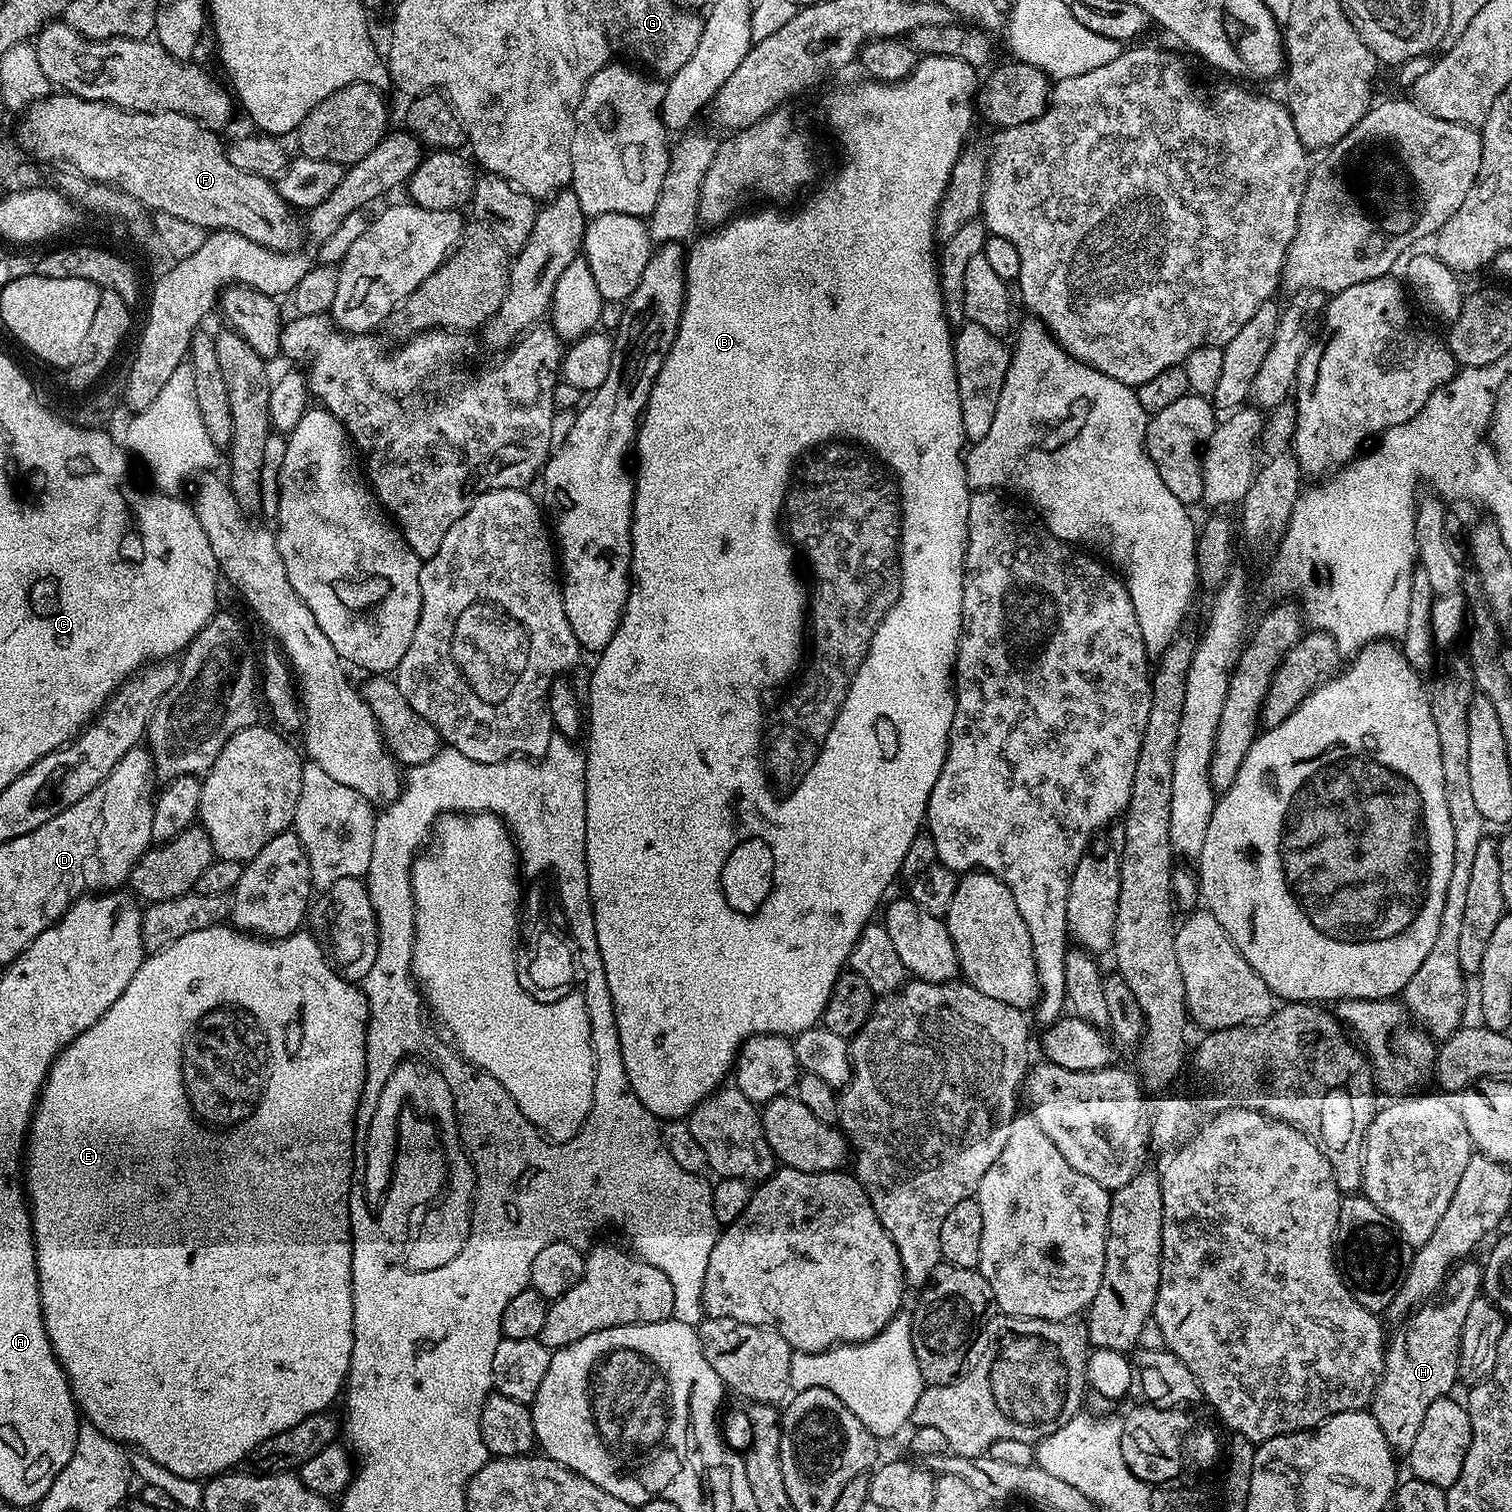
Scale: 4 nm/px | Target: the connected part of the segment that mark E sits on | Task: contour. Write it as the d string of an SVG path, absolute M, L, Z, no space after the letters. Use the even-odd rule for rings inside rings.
M217 926L217 927L215 927L215 928L207 928L207 929L206 929L206 930L194 930L194 931L193 931L193 932L191 932L191 933L190 933L190 934L182 934L182 938L178 938L178 939L177 939L177 940L175 940L175 941L174 941L174 943L173 943L173 944L167 944L167 946L165 946L165 948L163 948L163 949L162 949L162 951L161 951L161 952L154 952L154 953L151 953L151 954L148 954L148 955L145 955L145 958L144 958L144 961L143 961L143 962L142 962L142 963L141 963L141 964L140 964L140 965L139 965L139 966L138 966L138 974L134 974L134 978L130 978L130 986L126 986L126 990L122 990L122 998L118 998L118 1002L114 1002L114 1006L110 1006L110 1010L106 1010L106 1014L102 1014L102 1018L101 1018L101 1019L100 1019L100 1020L99 1020L99 1021L98 1021L98 1022L94 1022L94 1026L90 1026L90 1030L86 1030L86 1031L85 1031L85 1032L83 1032L83 1033L82 1033L82 1034L80 1034L80 1035L79 1035L79 1036L78 1036L78 1038L74 1038L74 1042L70 1042L70 1046L66 1046L66 1047L65 1047L65 1048L63 1048L63 1050L61 1050L61 1052L60 1052L60 1054L59 1054L59 1056L57 1056L57 1057L56 1057L56 1060L55 1060L55 1061L54 1061L54 1062L53 1062L53 1063L52 1063L52 1069L51 1069L51 1070L50 1070L50 1071L48 1071L48 1077L47 1077L47 1078L46 1078L46 1082L45 1082L45 1083L44 1083L44 1088L43 1088L43 1090L42 1090L42 1091L40 1091L40 1099L39 1099L39 1100L37 1100L37 1102L36 1102L36 1110L35 1110L35 1112L33 1112L33 1113L32 1113L32 1124L31 1124L31 1125L30 1125L30 1126L29 1126L29 1127L28 1127L28 1138L27 1138L27 1141L26 1141L26 1163L25 1163L25 1164L24 1164L24 1165L23 1165L23 1170L24 1170L24 1183L25 1183L25 1185L26 1185L26 1195L27 1195L27 1197L28 1197L28 1206L29 1206L29 1209L30 1209L30 1211L31 1211L31 1214L32 1214L32 1237L33 1237L33 1238L34 1238L34 1242L35 1242L35 1243L36 1243L36 1269L37 1269L37 1270L38 1270L38 1286L39 1286L39 1287L40 1287L40 1305L41 1305L41 1306L42 1306L42 1318L43 1318L43 1319L44 1319L44 1325L45 1325L45 1326L46 1326L46 1334L47 1334L47 1335L48 1335L48 1337L49 1337L49 1338L50 1338L50 1346L51 1346L51 1347L52 1347L52 1349L53 1349L53 1350L54 1350L54 1354L55 1354L55 1355L56 1355L56 1357L57 1357L57 1358L58 1358L58 1362L59 1362L59 1363L60 1363L60 1365L61 1365L61 1366L62 1366L62 1370L63 1370L63 1371L64 1371L64 1373L65 1373L65 1374L66 1374L66 1378L67 1378L67 1379L68 1379L68 1384L69 1384L69 1385L70 1385L70 1386L71 1386L71 1388L72 1388L72 1397L73 1397L73 1398L75 1398L75 1400L76 1400L76 1406L77 1406L77 1409L79 1409L79 1411L80 1411L80 1412L81 1412L81 1413L82 1413L82 1416L83 1416L83 1419L84 1419L84 1420L85 1420L85 1421L87 1421L87 1423L89 1423L89 1424L92 1424L92 1425L94 1425L94 1427L97 1427L97 1428L98 1428L98 1430L99 1430L99 1431L101 1431L101 1432L102 1432L102 1434L104 1434L104 1435L106 1435L106 1436L108 1436L108 1437L110 1437L110 1438L111 1438L111 1439L112 1439L112 1440L117 1440L117 1441L119 1441L119 1442L120 1442L120 1443L121 1443L121 1444L123 1444L123 1445L125 1445L125 1446L131 1446L131 1444L133 1444L133 1446L134 1446L134 1448L133 1448L133 1449L136 1449L136 1450L139 1450L139 1451L140 1451L140 1452L141 1452L141 1453L144 1453L144 1454L145 1454L145 1455L147 1455L147 1456L148 1456L148 1457L149 1457L149 1458L150 1458L150 1459L153 1459L153 1460L154 1460L154 1462L156 1462L156 1463L157 1463L157 1464L158 1464L158 1465L159 1465L159 1466L162 1466L162 1467L165 1467L165 1468L166 1468L166 1470L170 1470L170 1471L173 1471L173 1472L174 1472L174 1474L176 1474L176 1475L180 1475L180 1476L181 1476L181 1477L182 1477L182 1478L186 1478L186 1479L192 1479L192 1480L196 1480L196 1481L199 1481L199 1482L200 1482L200 1481L203 1481L203 1480L204 1480L204 1479L205 1479L205 1478L211 1478L211 1477L216 1477L216 1476L218 1476L218 1475L219 1475L219 1474L221 1474L221 1473L227 1473L227 1472L228 1472L228 1471L229 1471L229 1470L232 1470L232 1469L235 1469L235 1468L236 1468L236 1467L237 1467L237 1465L236 1465L236 1463L238 1463L238 1462L239 1462L239 1460L240 1460L240 1463L241 1463L241 1461L243 1461L243 1460L244 1460L244 1459L245 1459L245 1457L247 1457L247 1455L248 1455L248 1452L250 1452L250 1451L252 1451L252 1450L254 1450L254 1448L255 1448L255 1447L256 1447L256 1446L258 1446L258 1445L259 1445L259 1444L260 1444L260 1443L262 1443L262 1441L263 1441L263 1440L264 1440L264 1439L268 1439L268 1438L270 1438L270 1436L271 1436L271 1435L276 1435L276 1434L278 1434L278 1433L279 1433L279 1432L280 1432L280 1431L284 1431L284 1430L290 1430L290 1428L291 1428L291 1427L292 1427L292 1426L294 1426L294 1425L295 1425L295 1424L296 1424L296 1423L298 1423L298 1422L302 1422L302 1420L303 1420L303 1419L306 1419L306 1418L307 1418L307 1416L310 1416L310 1415L314 1415L314 1414L315 1414L315 1413L316 1413L316 1412L322 1412L322 1411L325 1411L325 1410L328 1410L328 1409L331 1409L331 1408L332 1408L332 1406L331 1406L331 1404L332 1404L332 1399L334 1399L334 1398L335 1398L335 1396L336 1396L336 1395L337 1395L337 1396L336 1396L336 1399L337 1399L337 1397L339 1397L339 1396L340 1396L340 1395L341 1395L341 1392L342 1392L342 1389L343 1389L343 1388L344 1388L344 1387L345 1387L345 1384L346 1384L346 1381L347 1381L347 1378L348 1378L348 1369L349 1369L349 1368L351 1368L351 1366L352 1366L352 1319L353 1319L353 1318L354 1318L354 1310L353 1310L353 1309L352 1309L352 1215L351 1215L351 1214L350 1214L350 1206L349 1206L349 1205L348 1205L348 1199L349 1199L349 1198L350 1198L350 1190L351 1190L351 1189L352 1189L352 1171L353 1171L353 1170L354 1170L354 1158L353 1158L353 1157L352 1157L352 1140L353 1140L353 1139L354 1139L354 1138L355 1138L355 1136L356 1136L356 1121L355 1121L355 1119L356 1119L356 1111L357 1111L357 1110L358 1110L358 1102L359 1102L359 1101L360 1101L360 1095L361 1095L361 1094L362 1094L362 1090L363 1090L363 1089L364 1089L364 1083L365 1083L365 1082L366 1082L366 1030L367 1030L367 1029L368 1029L368 1003L367 1003L367 1002L366 1002L366 998L365 998L365 997L364 997L364 989L363 989L363 987L360 987L360 986L357 986L357 985L356 985L356 984L355 984L355 983L353 983L353 981L350 981L350 980L347 980L347 979L346 979L346 978L345 978L345 976L341 976L341 975L340 975L340 973L339 973L339 972L337 972L337 971L336 971L336 969L335 969L335 967L333 967L333 965L332 965L332 964L331 964L331 963L330 963L330 961L329 961L329 959L328 959L328 957L327 957L327 955L326 955L326 952L325 952L325 949L324 949L324 948L323 948L323 947L322 947L322 945L321 945L321 943L320 943L320 941L319 941L319 939L317 939L317 937L316 937L316 936L315 936L315 935L313 935L313 933L312 933L312 932L311 932L311 931L308 931L308 930L299 930L299 931L296 931L296 932L295 932L295 933L293 933L293 935L292 935L292 936L288 936L288 937L282 937L282 938L280 938L280 939L265 939L265 938L261 938L261 937L260 937L260 936L258 936L258 935L253 935L253 934L245 934L245 933L244 933L244 932L242 932L242 931L239 931L239 930L237 930L237 929L236 929L236 928L235 928L235 927L232 927L232 926ZM240 1388L244 1388L244 1392L248 1392L248 1400L244 1400L244 1392L240 1392ZM240 1400L244 1400L244 1404L240 1404Z

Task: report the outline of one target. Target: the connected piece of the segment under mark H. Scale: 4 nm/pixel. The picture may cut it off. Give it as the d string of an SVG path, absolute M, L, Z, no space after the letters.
M1468 1258L1463 1262L1456 1265L1451 1272L1448 1273L1444 1284L1441 1286L1440 1291L1433 1294L1431 1298L1424 1301L1419 1308L1415 1309L1407 1317L1406 1323L1396 1332L1396 1337L1389 1339L1386 1344L1386 1351L1384 1354L1384 1363L1382 1365L1382 1375L1379 1384L1376 1385L1376 1392L1372 1395L1372 1403L1370 1411L1372 1417L1378 1422L1378 1426L1382 1426L1382 1434L1386 1434L1386 1442L1390 1442L1393 1452L1397 1454L1406 1454L1414 1446L1414 1438L1418 1438L1418 1430L1422 1426L1423 1420L1426 1418L1426 1410L1430 1410L1430 1402L1438 1402L1438 1398L1449 1395L1453 1390L1452 1387L1458 1384L1458 1377L1456 1371L1458 1370L1458 1354L1460 1353L1460 1331L1466 1322L1466 1314L1470 1310L1470 1302L1474 1302L1482 1292L1482 1268L1479 1263L1475 1264L1475 1259Z

